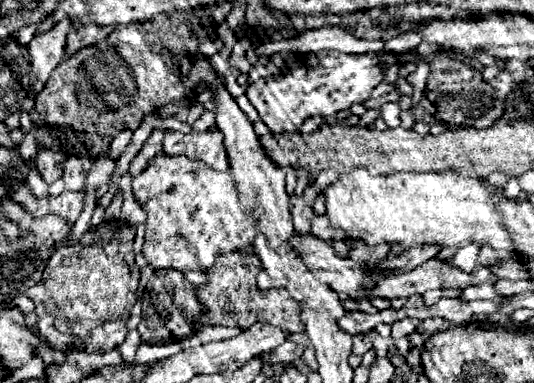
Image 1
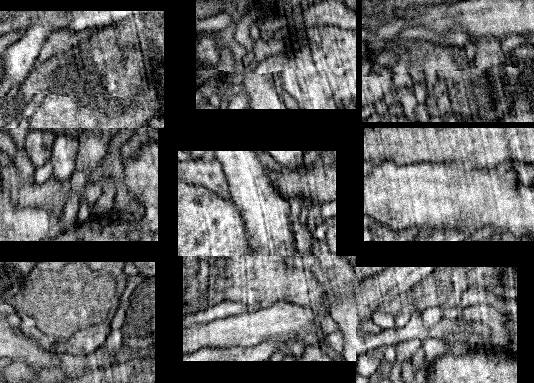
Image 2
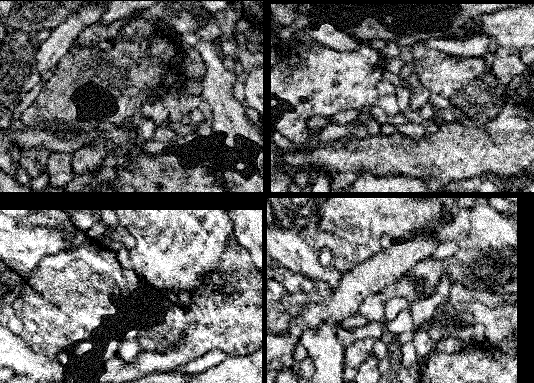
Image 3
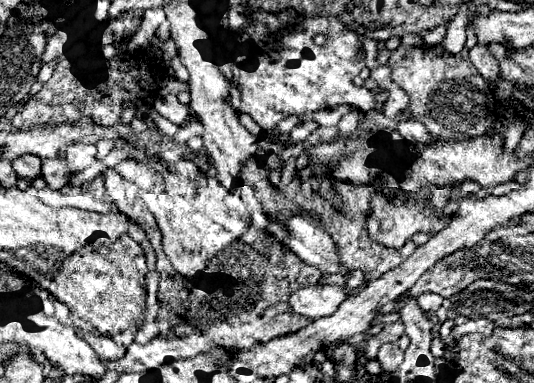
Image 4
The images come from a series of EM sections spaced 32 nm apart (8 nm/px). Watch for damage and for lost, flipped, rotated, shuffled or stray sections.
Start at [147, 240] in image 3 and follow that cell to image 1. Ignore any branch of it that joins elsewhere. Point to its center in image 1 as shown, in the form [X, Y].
[192, 215]

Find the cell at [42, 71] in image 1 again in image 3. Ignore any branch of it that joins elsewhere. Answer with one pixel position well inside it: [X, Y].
[56, 45]

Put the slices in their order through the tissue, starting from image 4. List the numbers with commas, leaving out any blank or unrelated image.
4, 3, 2, 1

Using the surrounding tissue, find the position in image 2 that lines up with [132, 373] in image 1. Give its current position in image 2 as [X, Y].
[113, 373]

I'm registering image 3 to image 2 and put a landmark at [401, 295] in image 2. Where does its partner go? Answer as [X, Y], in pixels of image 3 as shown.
[388, 286]

